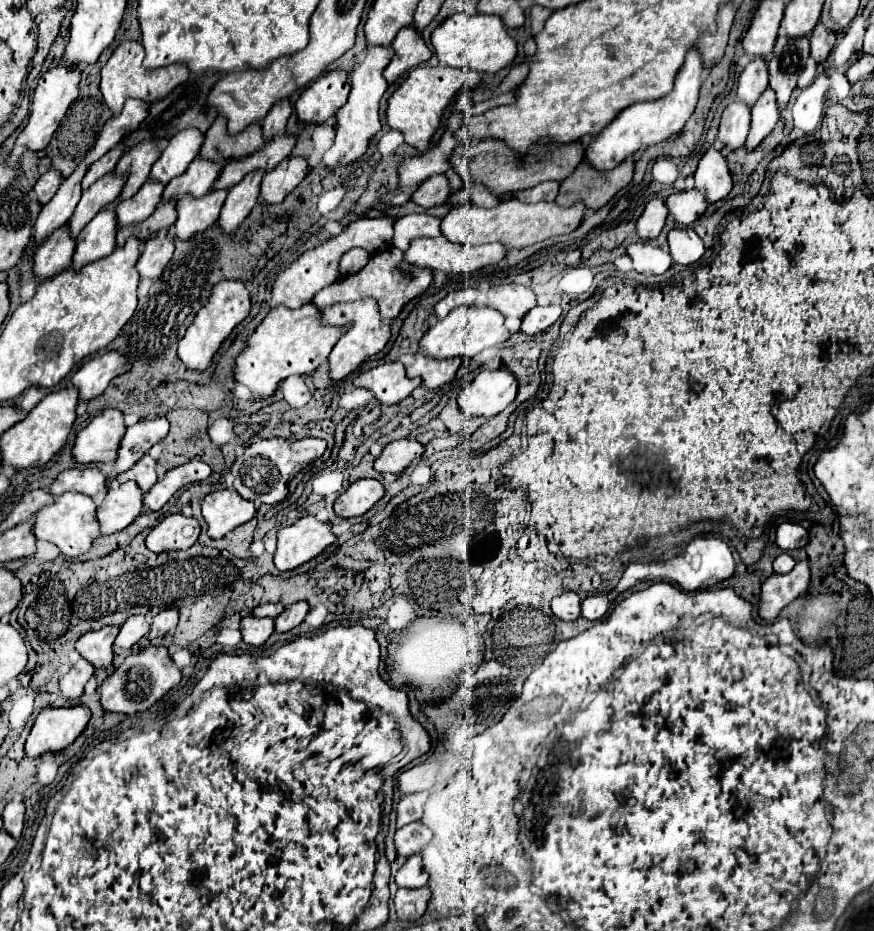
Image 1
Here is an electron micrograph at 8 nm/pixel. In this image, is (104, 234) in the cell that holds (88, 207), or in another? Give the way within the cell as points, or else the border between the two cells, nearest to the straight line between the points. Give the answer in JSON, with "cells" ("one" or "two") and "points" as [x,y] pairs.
{"cells":"two","points":[[75,240],[78,238],[80,231],[82,231],[82,229],[90,221],[92,221],[92,219],[94,219],[94,217],[103,208],[108,207]]}

